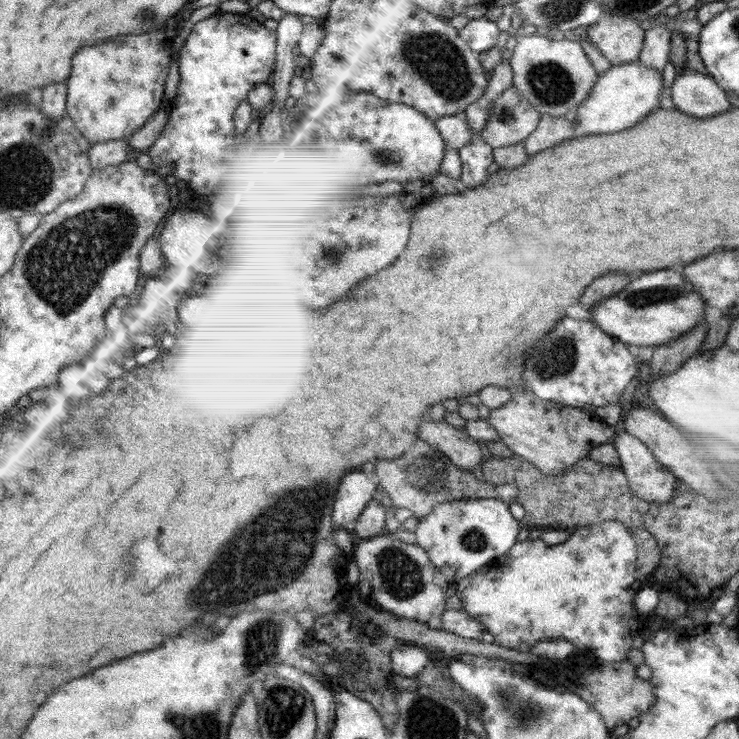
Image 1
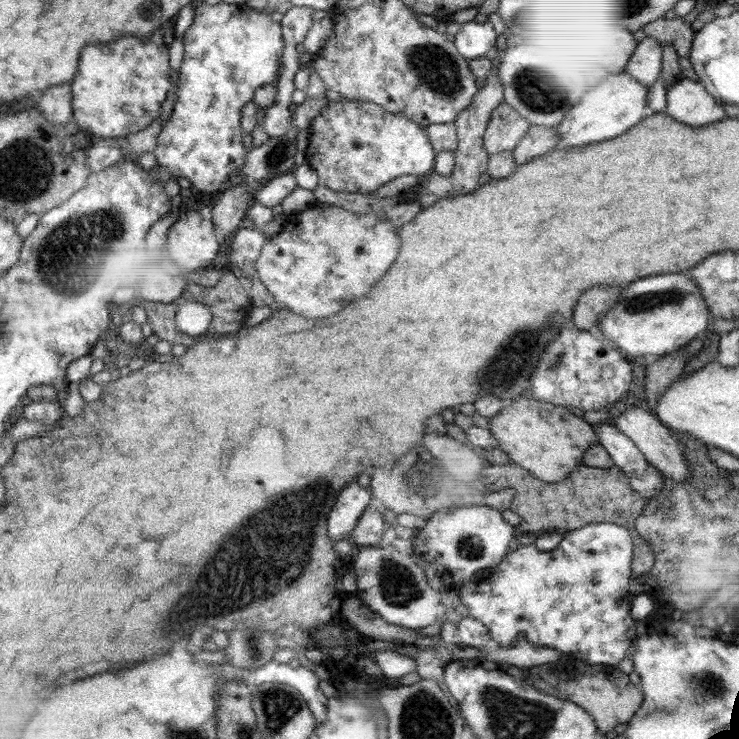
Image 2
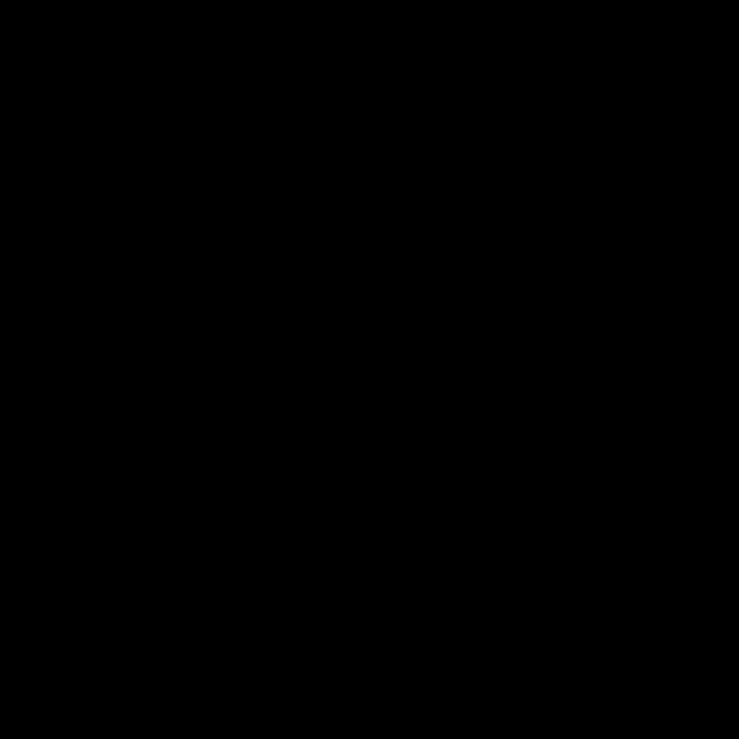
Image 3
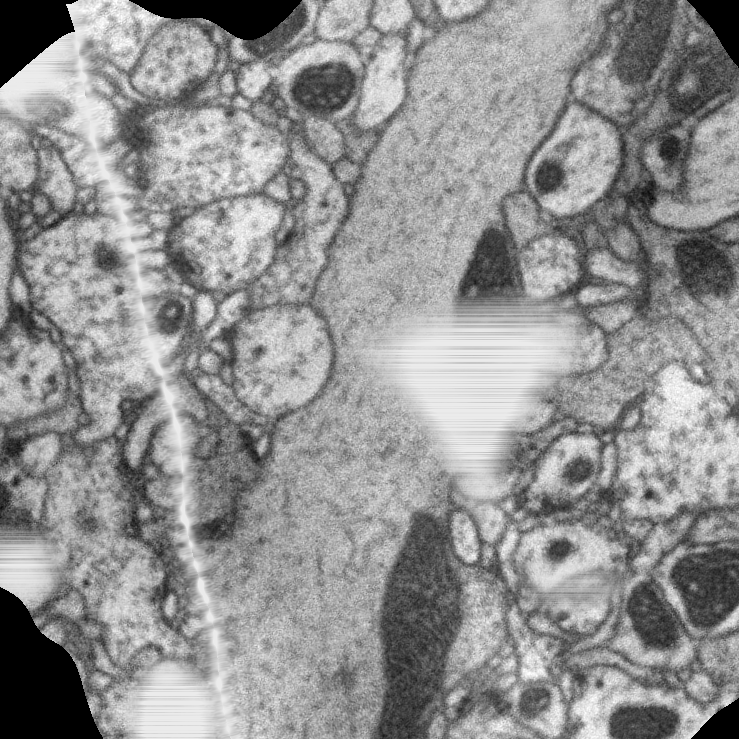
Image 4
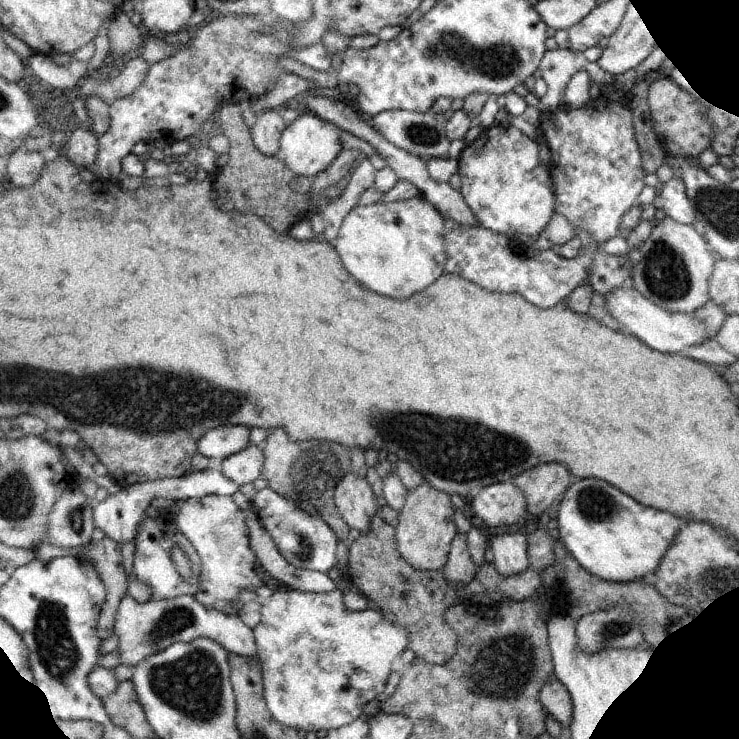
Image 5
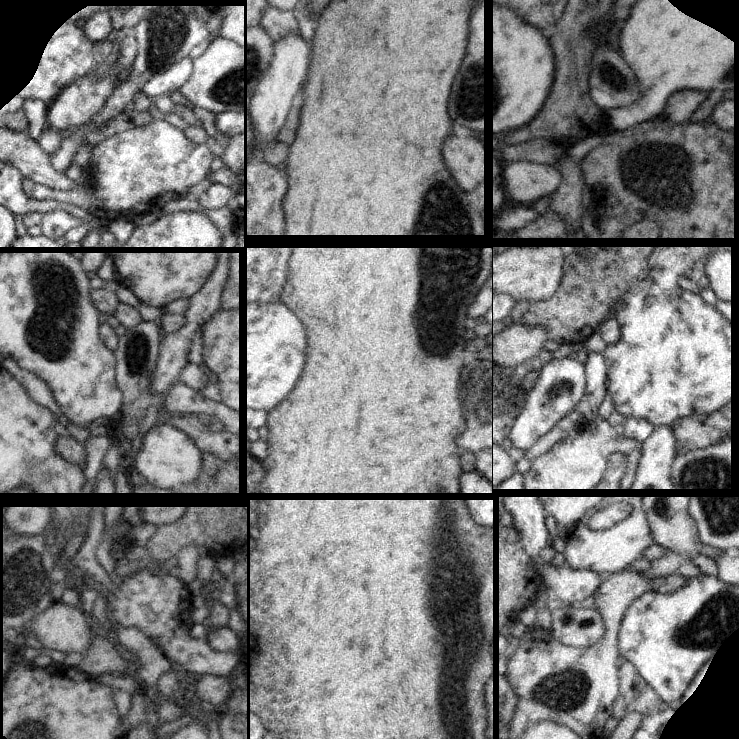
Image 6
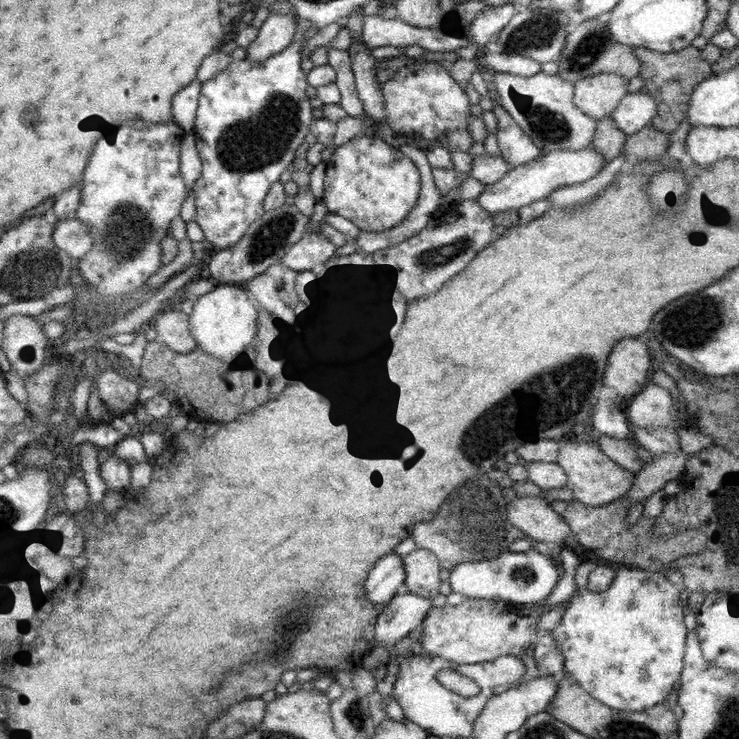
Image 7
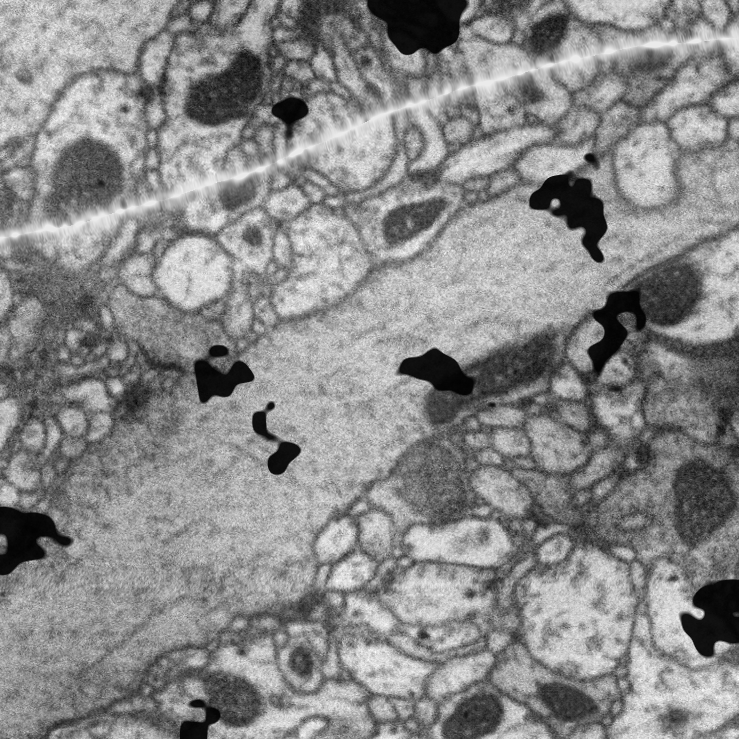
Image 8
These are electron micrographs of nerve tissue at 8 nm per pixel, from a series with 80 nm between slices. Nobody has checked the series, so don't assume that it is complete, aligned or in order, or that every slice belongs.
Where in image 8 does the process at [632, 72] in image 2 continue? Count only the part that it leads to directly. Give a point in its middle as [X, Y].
[608, 88]

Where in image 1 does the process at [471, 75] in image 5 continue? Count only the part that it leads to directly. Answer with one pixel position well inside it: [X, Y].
[224, 56]

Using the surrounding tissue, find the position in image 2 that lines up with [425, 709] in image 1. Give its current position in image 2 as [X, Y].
[420, 715]

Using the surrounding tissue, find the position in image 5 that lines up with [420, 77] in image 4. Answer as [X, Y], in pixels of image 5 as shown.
[684, 368]

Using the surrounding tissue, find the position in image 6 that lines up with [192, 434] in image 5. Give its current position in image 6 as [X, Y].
[478, 528]

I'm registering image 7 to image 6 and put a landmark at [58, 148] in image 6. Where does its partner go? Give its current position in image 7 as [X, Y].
[383, 27]

